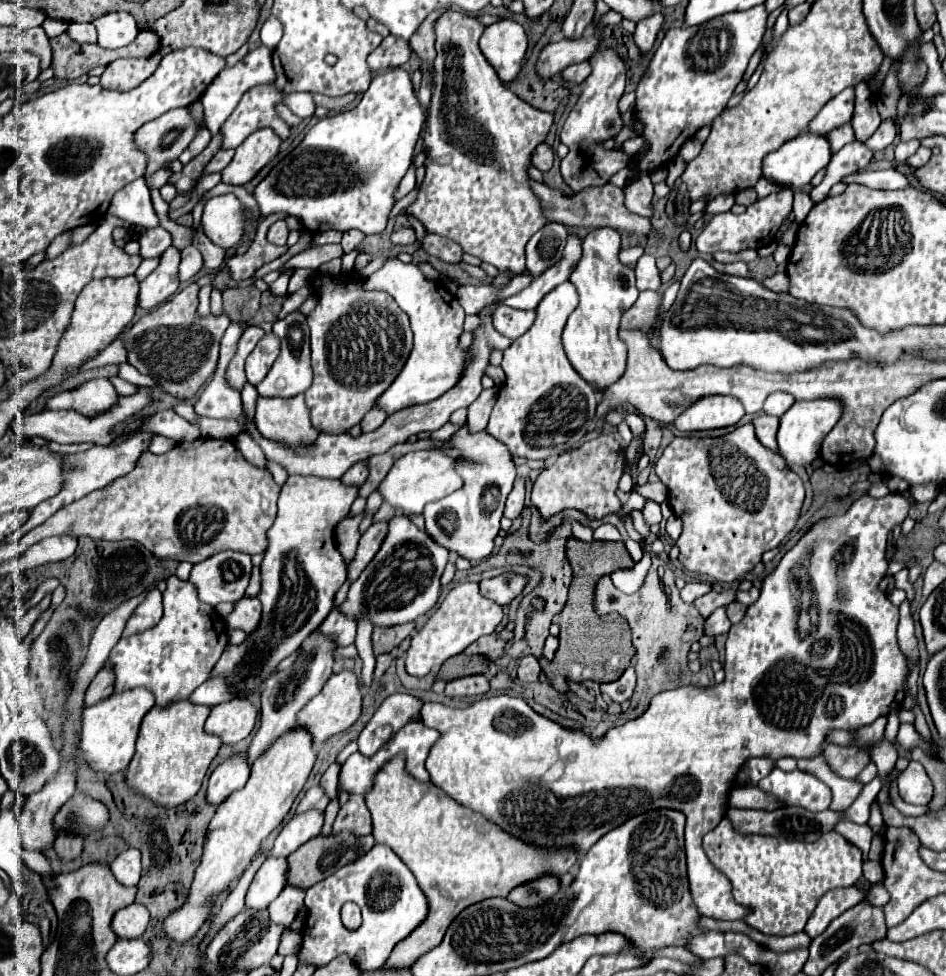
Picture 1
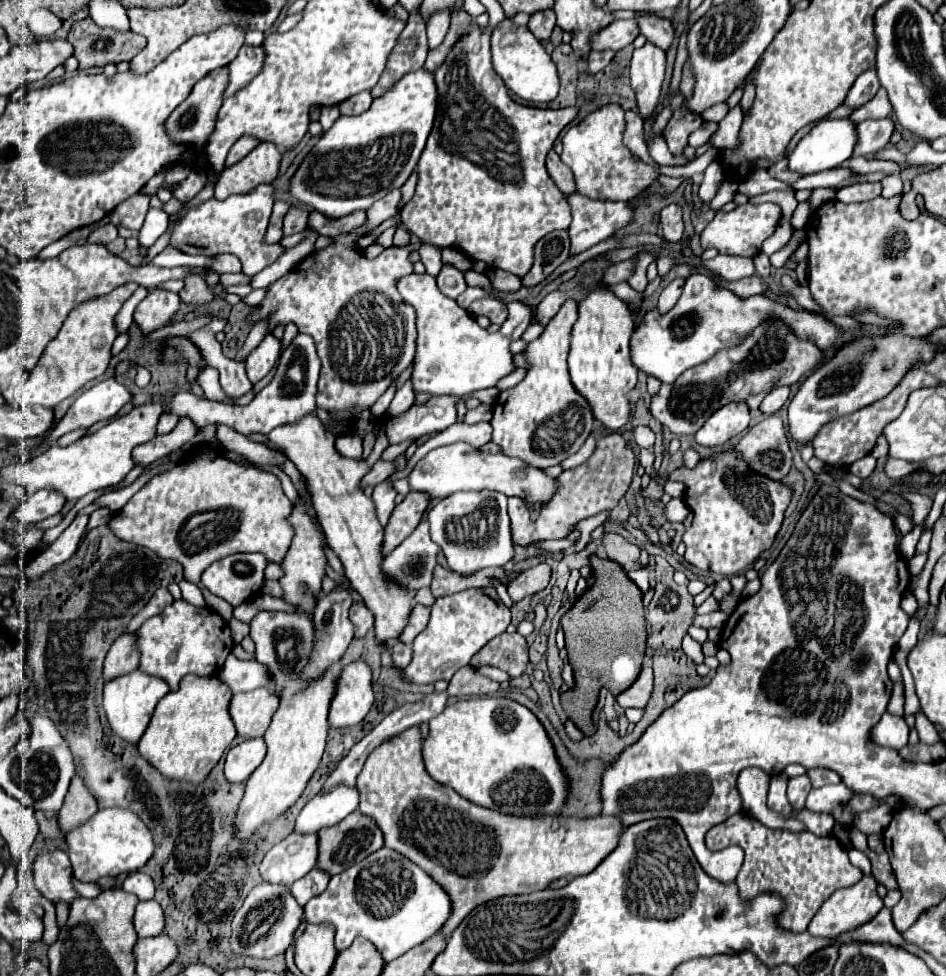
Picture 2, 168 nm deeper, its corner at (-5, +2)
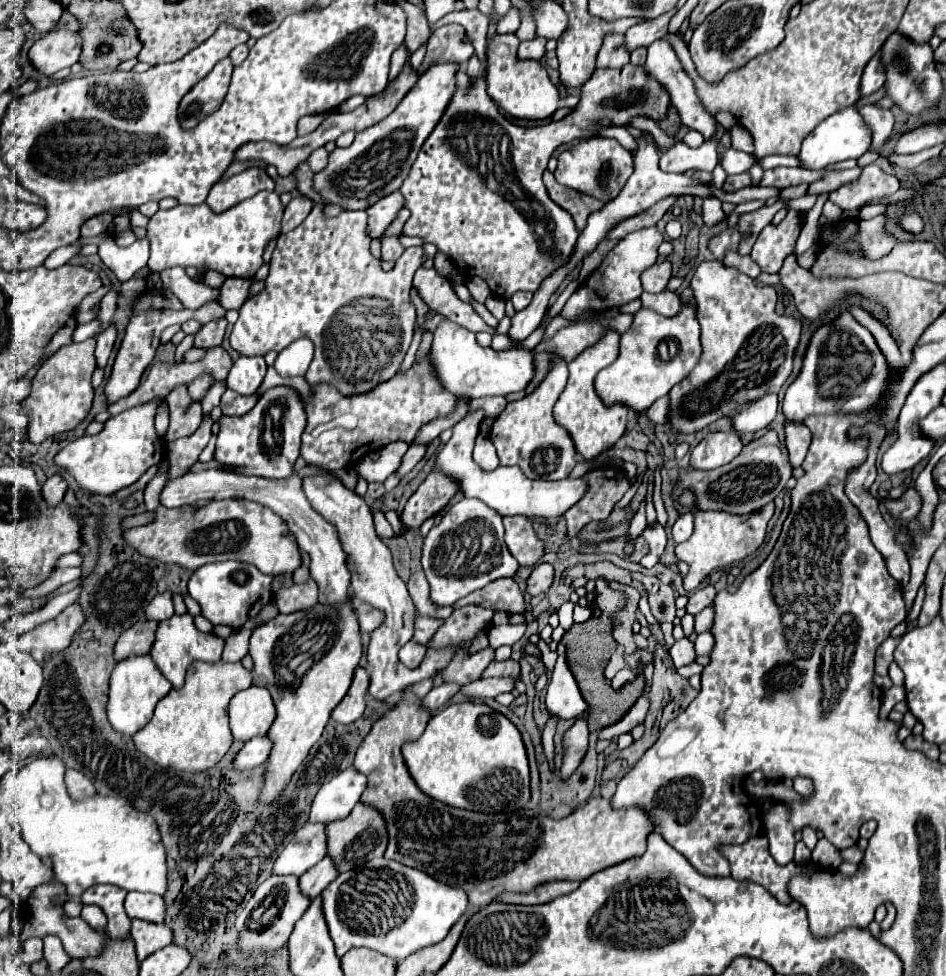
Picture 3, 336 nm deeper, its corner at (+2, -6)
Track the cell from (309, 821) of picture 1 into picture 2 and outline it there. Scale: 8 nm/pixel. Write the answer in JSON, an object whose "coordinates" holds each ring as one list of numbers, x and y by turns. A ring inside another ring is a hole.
{"coordinates":[[338,783,328,789,322,789,314,799,306,803,302,813,296,819,298,833,316,833,322,827,332,827,346,819,352,811,358,809,360,791,356,787]]}

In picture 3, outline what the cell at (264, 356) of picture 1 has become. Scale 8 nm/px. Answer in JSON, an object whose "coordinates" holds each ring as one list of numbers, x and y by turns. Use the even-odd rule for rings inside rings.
{"coordinates":[[239,357,227,375,227,387,241,395,253,395,265,377,265,371,267,363,263,357]]}

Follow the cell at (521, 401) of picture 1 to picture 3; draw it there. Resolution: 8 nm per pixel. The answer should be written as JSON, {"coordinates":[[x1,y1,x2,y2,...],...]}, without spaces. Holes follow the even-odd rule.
{"coordinates":[[547,351,547,355,551,365,547,377,531,395,525,395,519,401,507,403,503,413,499,413,499,417,493,421,489,439,497,449,497,457,501,465,519,465,529,479,555,481,555,479,565,479,571,473,571,469,579,459,579,453,573,445,569,431,561,427,553,417,553,405,561,389,565,387,565,381,569,375,567,361,555,351]]}

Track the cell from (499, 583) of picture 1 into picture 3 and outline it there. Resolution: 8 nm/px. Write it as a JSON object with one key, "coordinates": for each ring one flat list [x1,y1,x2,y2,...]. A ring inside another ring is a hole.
{"coordinates":[[539,563,533,569,533,573,529,575,529,579,527,579,527,593,531,597,543,595,543,593,547,593,547,589,551,587,551,583,553,583,553,565]]}

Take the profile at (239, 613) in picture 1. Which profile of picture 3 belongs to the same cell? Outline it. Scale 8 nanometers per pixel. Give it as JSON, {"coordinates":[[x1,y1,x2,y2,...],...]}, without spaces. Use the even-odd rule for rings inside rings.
{"coordinates":[[351,601,339,607,313,605,307,611,283,615,253,629,249,639,249,655,255,661,253,685,267,687,277,717,267,733,273,749,265,761,259,803,271,805,291,783,293,773,303,765,311,747,319,741,331,711,345,697,353,669,363,655,357,617,353,617]]}

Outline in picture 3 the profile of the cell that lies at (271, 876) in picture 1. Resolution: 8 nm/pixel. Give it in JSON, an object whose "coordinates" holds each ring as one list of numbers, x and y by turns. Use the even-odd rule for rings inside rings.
{"coordinates":[[303,825,275,859,273,875,301,877,325,855,325,825]]}

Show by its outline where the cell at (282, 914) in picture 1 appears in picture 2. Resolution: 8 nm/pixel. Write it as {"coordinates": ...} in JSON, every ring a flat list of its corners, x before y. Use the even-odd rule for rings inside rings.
{"coordinates":[[314,867,310,873,306,873,302,879,298,879,292,885,292,895,296,897,296,901,300,905,306,905,312,897,320,895,328,887,328,881,330,881,330,875,318,867]]}

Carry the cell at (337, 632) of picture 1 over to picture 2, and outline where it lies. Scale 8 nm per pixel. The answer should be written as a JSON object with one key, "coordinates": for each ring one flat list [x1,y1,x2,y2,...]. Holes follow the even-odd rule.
{"coordinates":[[354,603,350,609,350,621,356,625,356,637,364,637,366,631,374,625,374,613,362,603]]}

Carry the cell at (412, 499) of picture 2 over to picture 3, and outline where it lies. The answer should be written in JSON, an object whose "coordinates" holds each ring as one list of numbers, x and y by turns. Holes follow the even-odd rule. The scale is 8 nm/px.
{"coordinates":[[433,469,429,477,419,485,419,489,405,503,405,509,399,515,401,533,405,533,407,529,421,527,421,523,431,515,439,513,455,493,457,489,453,489,453,481,449,481,449,477]]}

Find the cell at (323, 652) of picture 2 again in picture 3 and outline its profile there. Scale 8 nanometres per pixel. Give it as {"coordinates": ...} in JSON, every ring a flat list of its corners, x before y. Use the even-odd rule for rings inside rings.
{"coordinates":[[207,469,207,471,171,479,161,491,161,505,183,507,183,505,193,505,201,499,229,499,229,497,261,503,285,519,285,523,289,525,289,531,297,537,299,547,307,551,311,557,311,577,319,585,319,603,343,605,349,599,349,569,345,565,345,553,341,549,341,543,337,541,337,531,321,515,317,515,315,509,307,503,301,489,299,475,277,481,277,479,265,479,265,477,243,477,237,473,219,471,219,469]]}

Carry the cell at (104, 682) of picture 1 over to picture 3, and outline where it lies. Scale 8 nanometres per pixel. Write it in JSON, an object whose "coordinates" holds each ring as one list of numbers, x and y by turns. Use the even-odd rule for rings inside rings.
{"coordinates":[[139,621,133,627,129,627,129,631,121,633,113,651,115,663,135,655,147,655,153,645,155,629,157,629,157,621]]}

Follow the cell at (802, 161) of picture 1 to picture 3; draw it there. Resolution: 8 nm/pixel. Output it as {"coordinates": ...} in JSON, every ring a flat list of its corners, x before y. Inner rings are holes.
{"coordinates":[[855,107,843,109,825,121,821,121,801,143,801,151,797,155,803,169,819,171,829,165,835,165,845,159,859,159,869,149,869,129,865,129,865,123,861,121,861,115]]}

